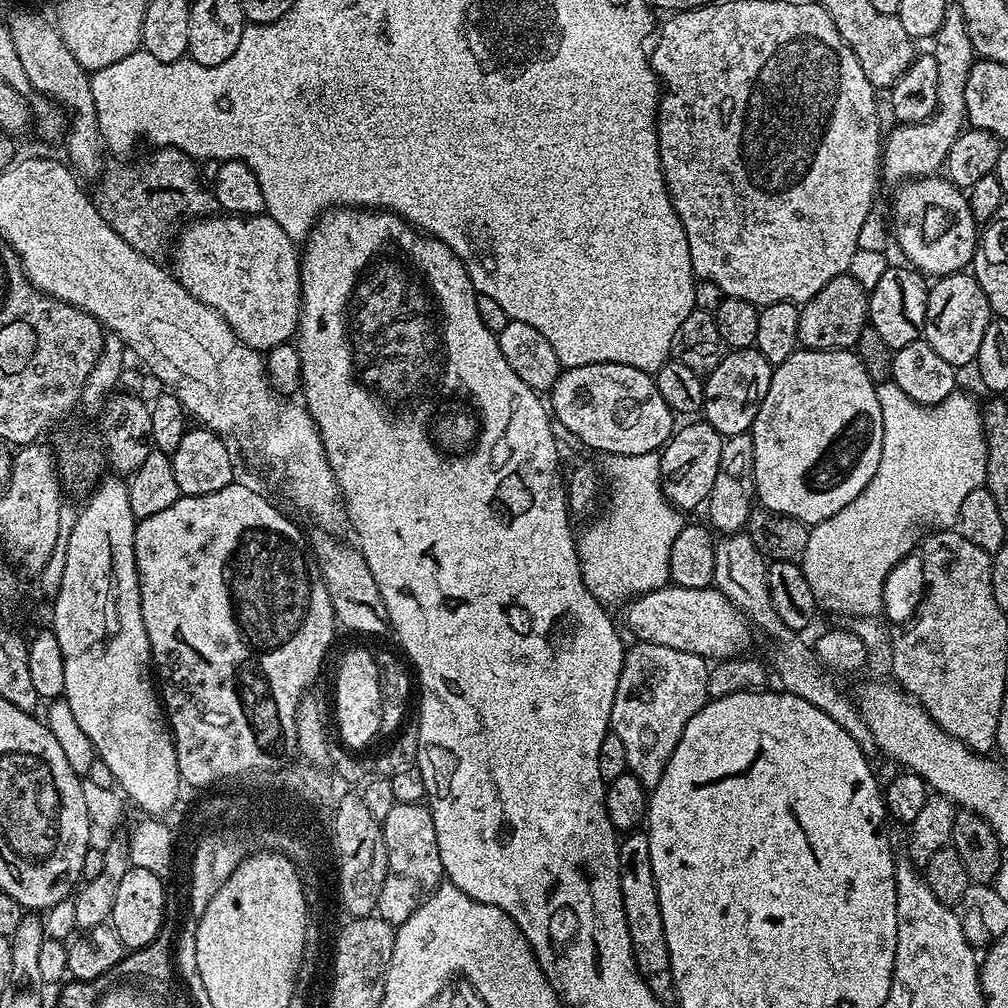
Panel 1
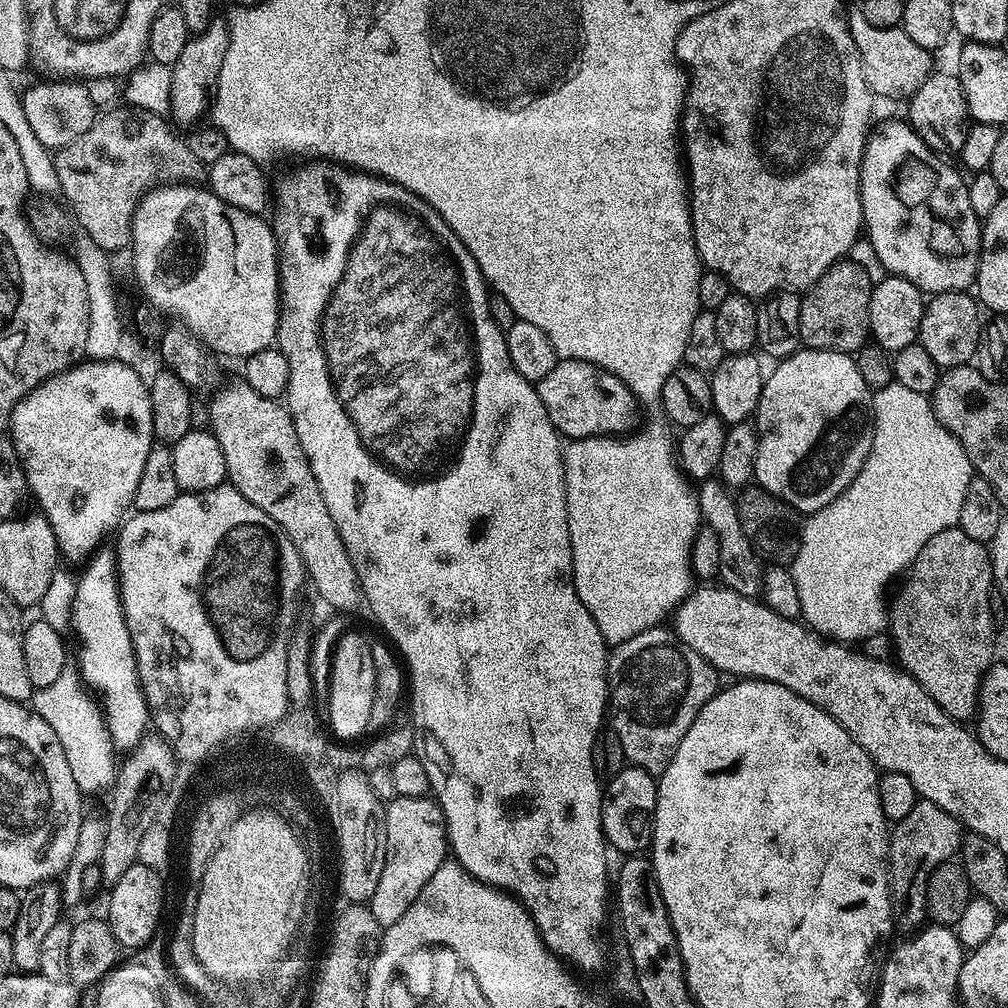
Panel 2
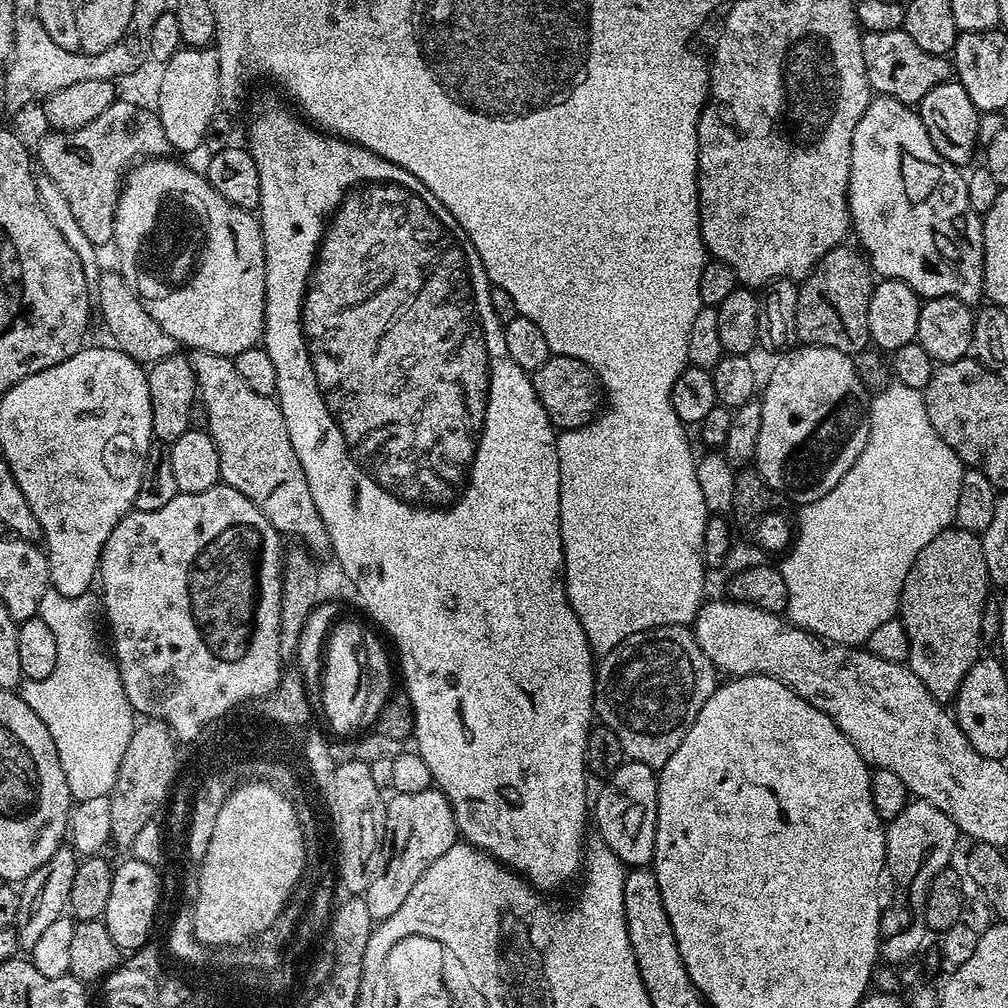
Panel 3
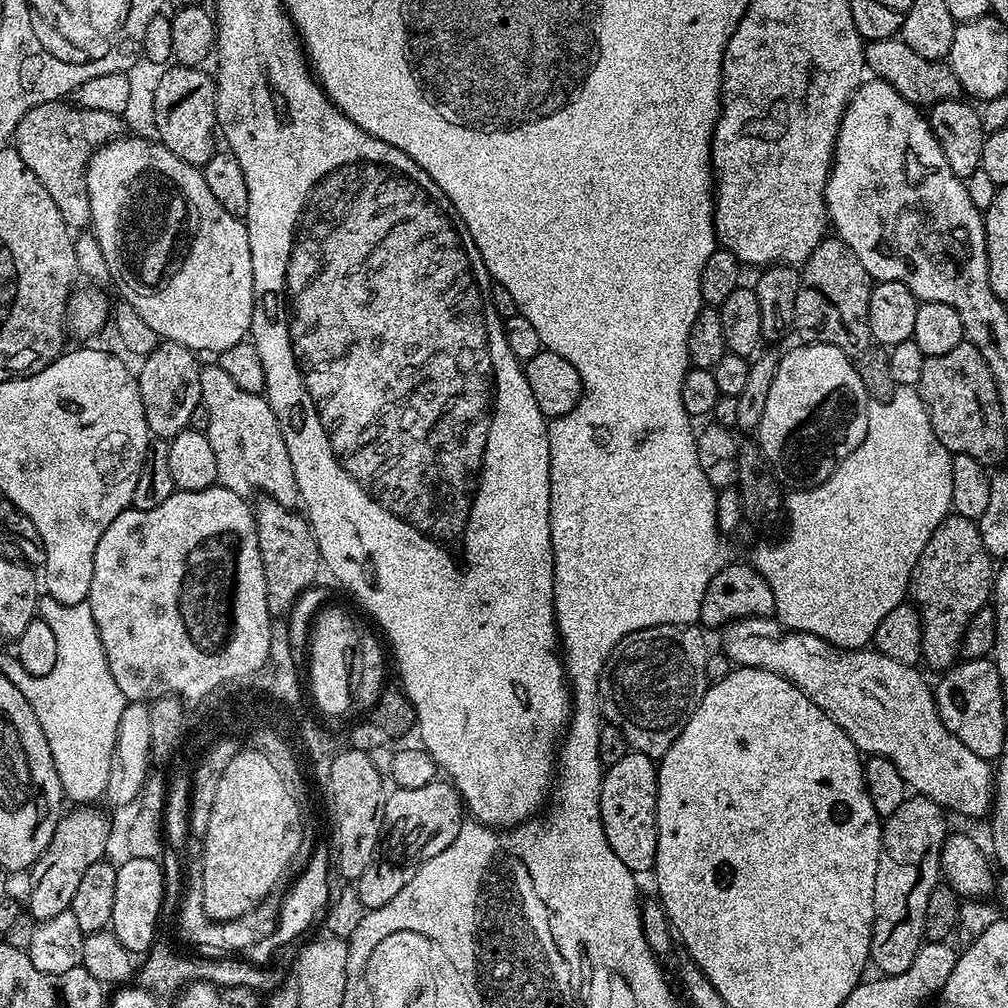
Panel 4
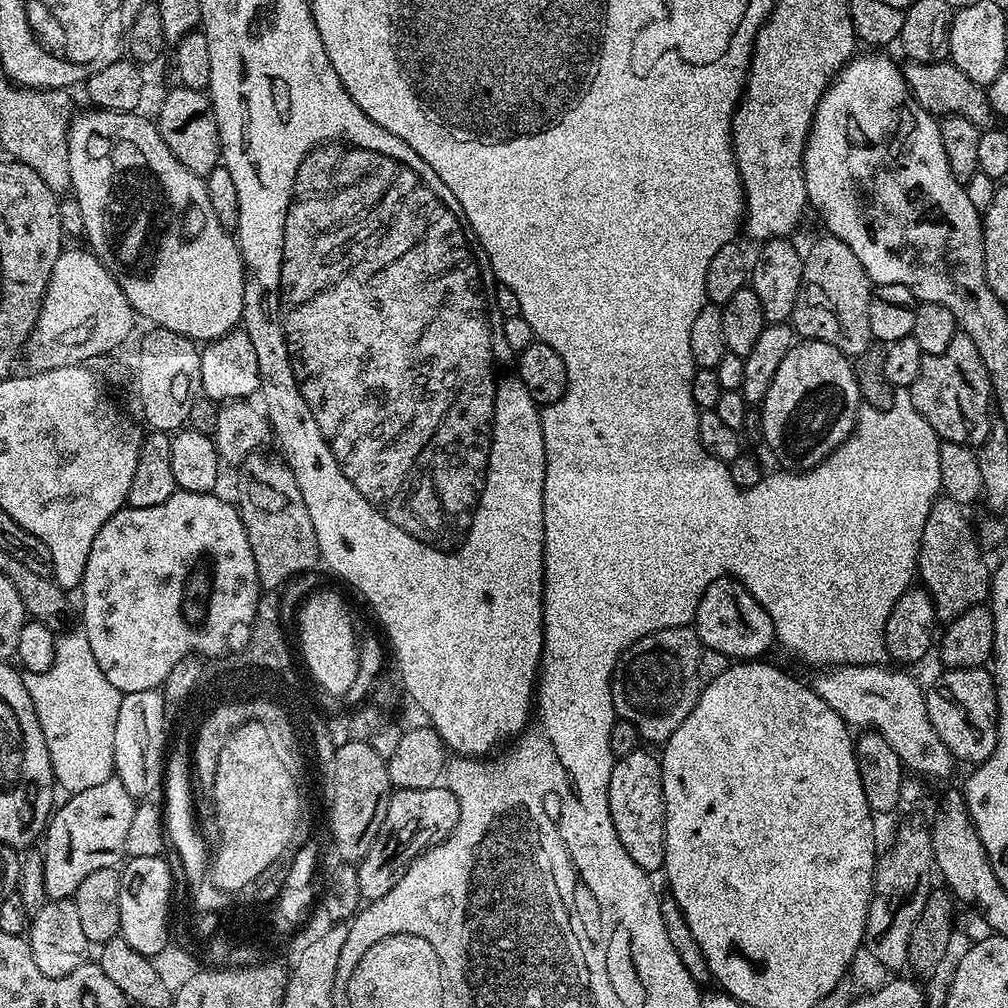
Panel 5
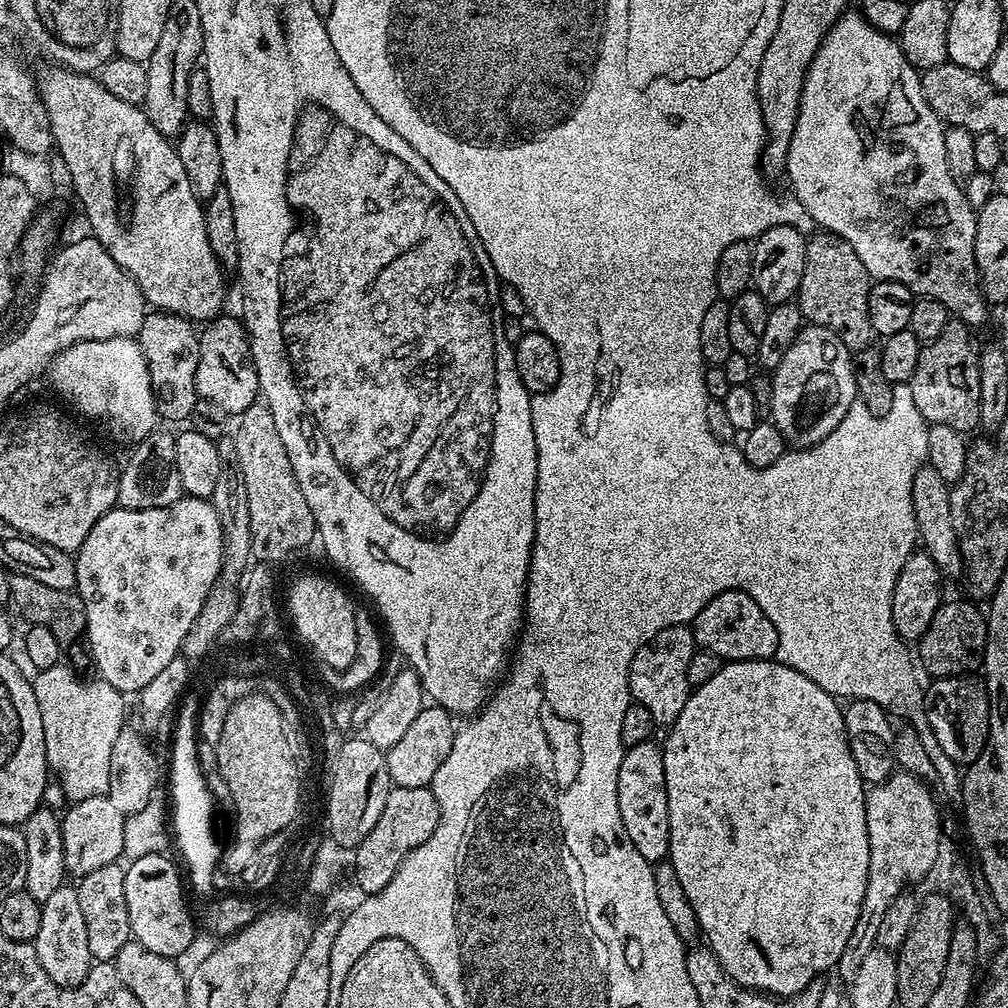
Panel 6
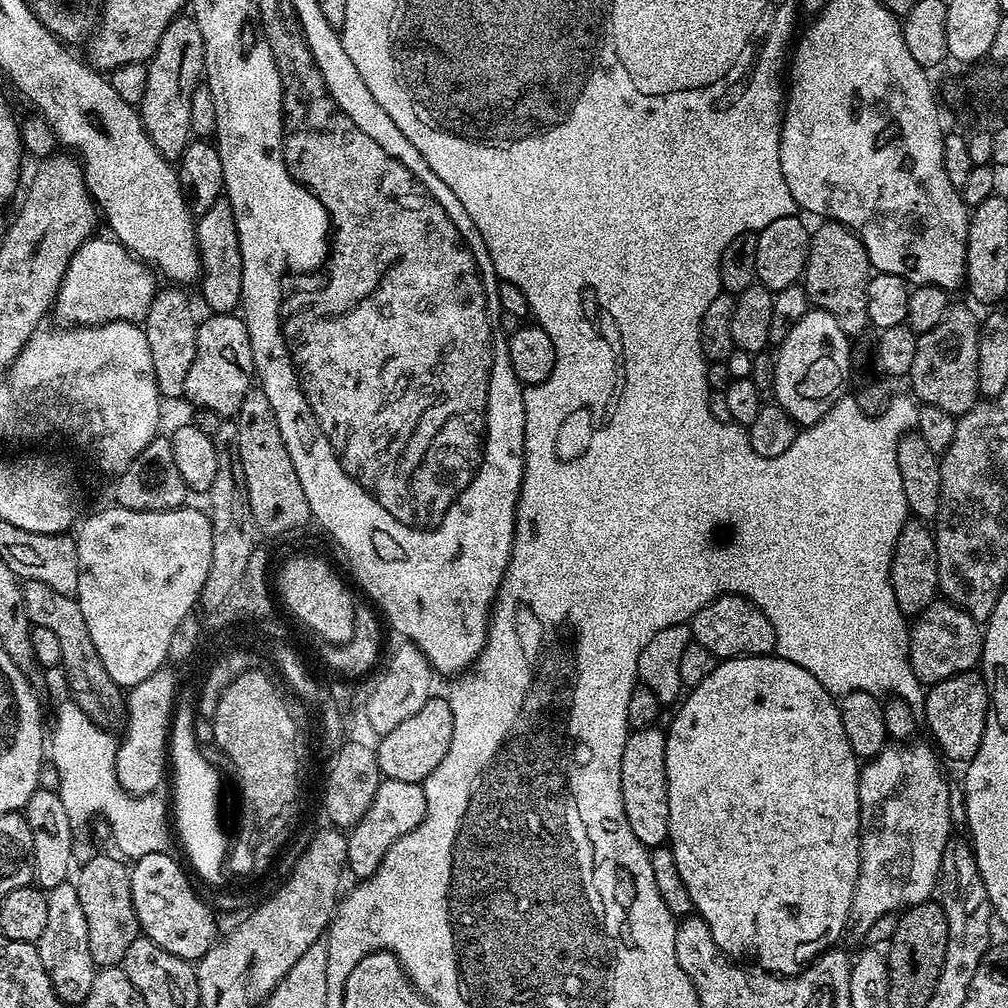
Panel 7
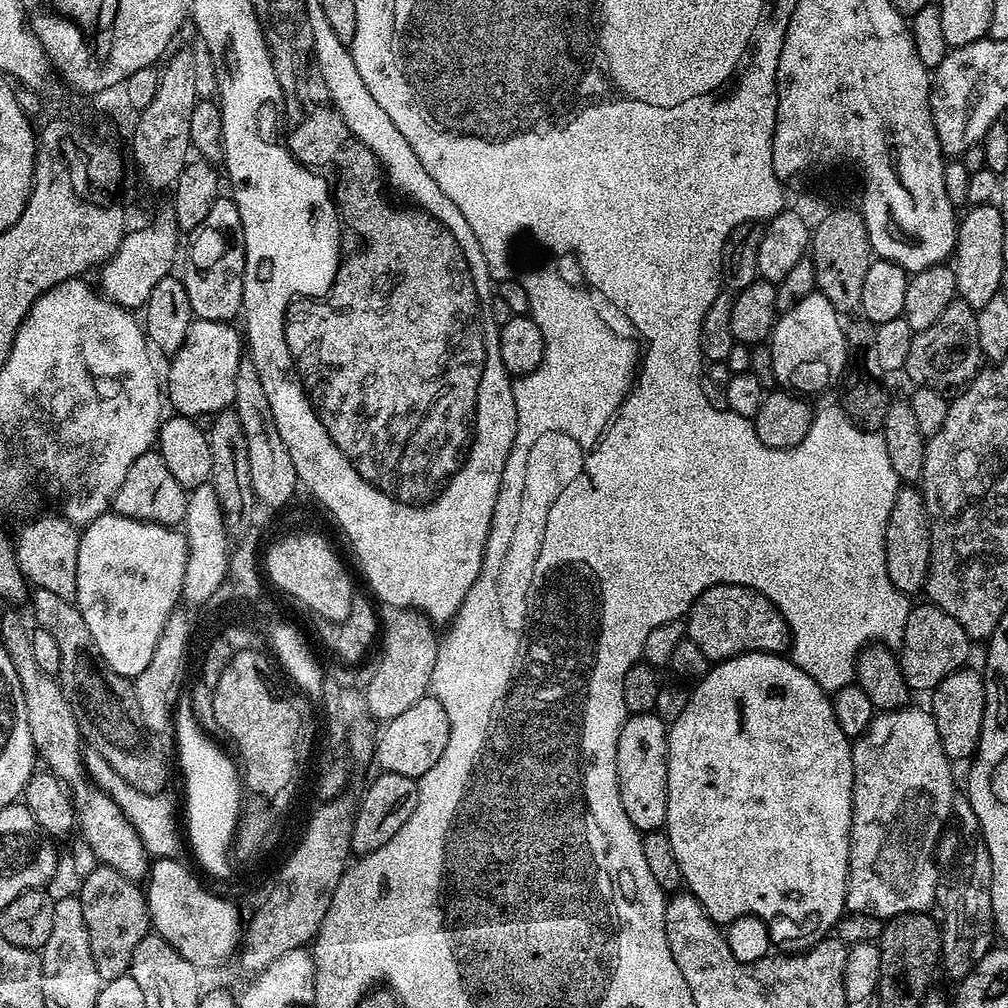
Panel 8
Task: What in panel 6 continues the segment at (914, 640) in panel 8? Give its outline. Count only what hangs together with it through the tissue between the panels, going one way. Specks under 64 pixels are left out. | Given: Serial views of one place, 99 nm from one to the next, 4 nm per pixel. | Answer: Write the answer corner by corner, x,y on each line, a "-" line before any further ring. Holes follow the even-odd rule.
947,601
941,603
939,610
935,612
926,634
916,646
919,663
930,674
929,677
940,679
944,676
970,674
981,667
985,642
988,640
987,619
983,611
978,611
978,606
972,604

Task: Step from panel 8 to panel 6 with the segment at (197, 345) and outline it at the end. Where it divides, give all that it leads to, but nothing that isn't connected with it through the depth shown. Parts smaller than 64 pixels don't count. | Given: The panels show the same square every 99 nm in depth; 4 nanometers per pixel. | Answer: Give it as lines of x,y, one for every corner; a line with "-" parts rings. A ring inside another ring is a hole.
221,314
199,333
200,353
196,371
196,395
213,401
230,414
245,412
257,403
261,395
258,374
252,357
252,345
248,342
248,329
239,319

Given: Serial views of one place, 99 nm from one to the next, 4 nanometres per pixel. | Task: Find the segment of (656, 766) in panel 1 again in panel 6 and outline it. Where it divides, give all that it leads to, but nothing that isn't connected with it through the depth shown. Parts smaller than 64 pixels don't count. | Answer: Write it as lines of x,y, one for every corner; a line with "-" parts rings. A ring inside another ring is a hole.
679,624
654,634
654,638
647,640
638,654
634,654
634,662
630,662
628,691
635,703
650,710
653,725
671,726
678,714
682,714
682,706
686,706
688,701
688,671
692,668
692,655
695,652
698,652
698,645
691,627

